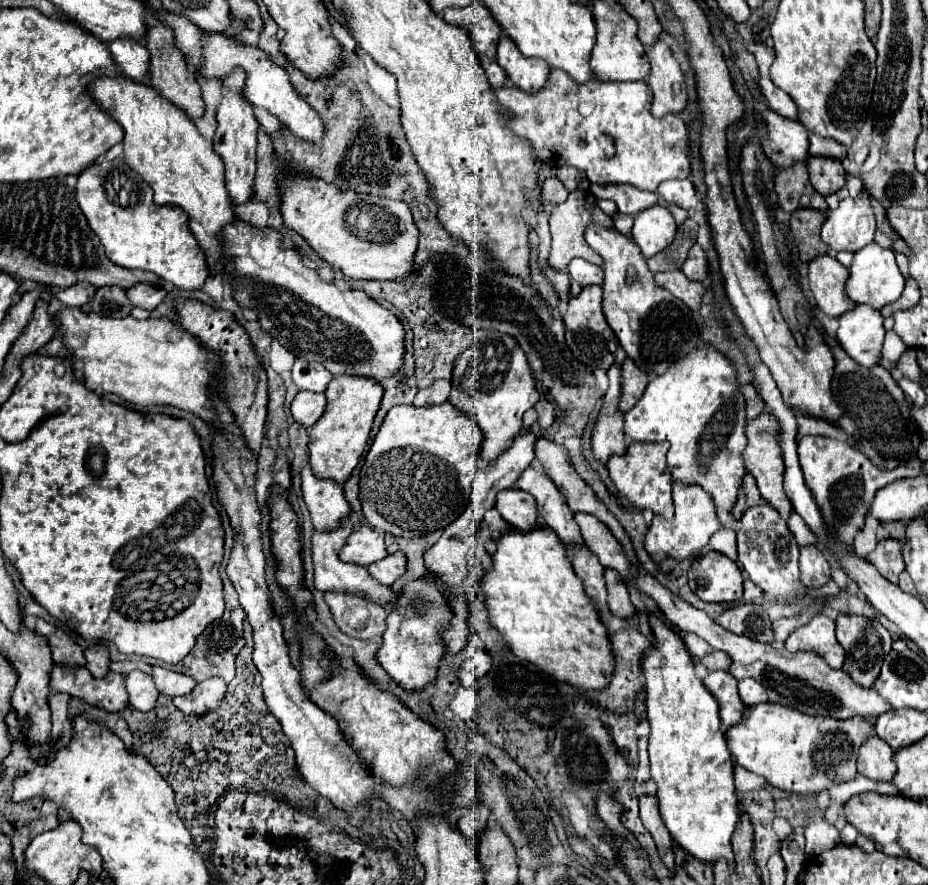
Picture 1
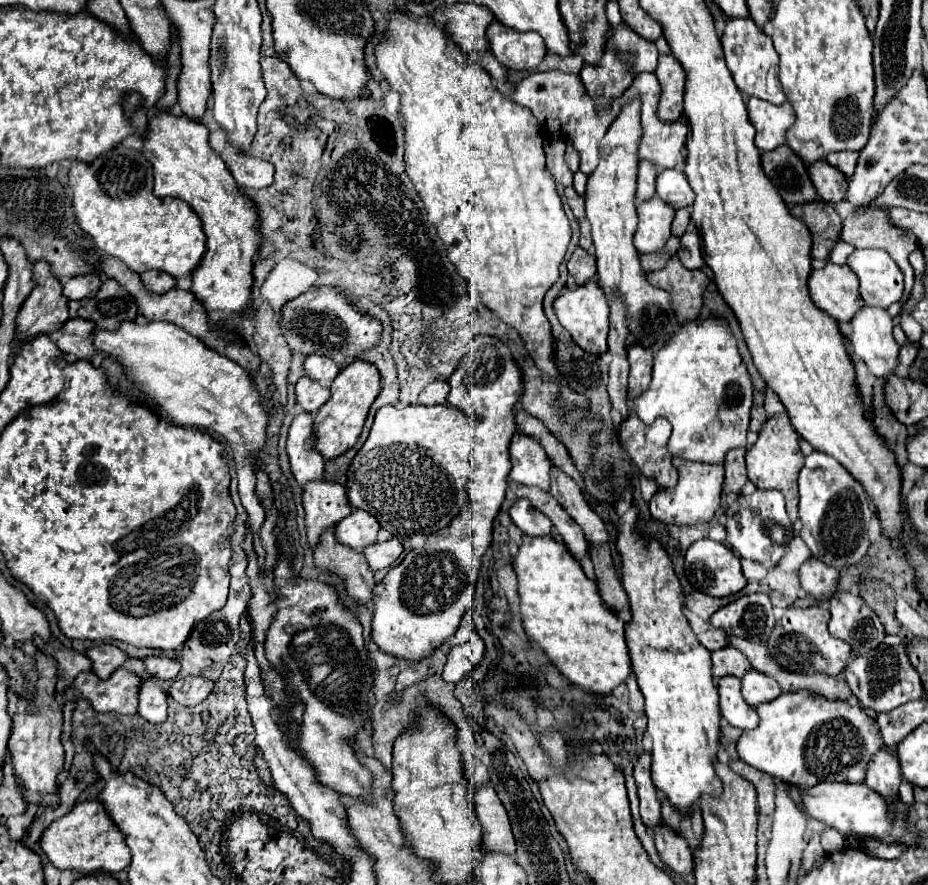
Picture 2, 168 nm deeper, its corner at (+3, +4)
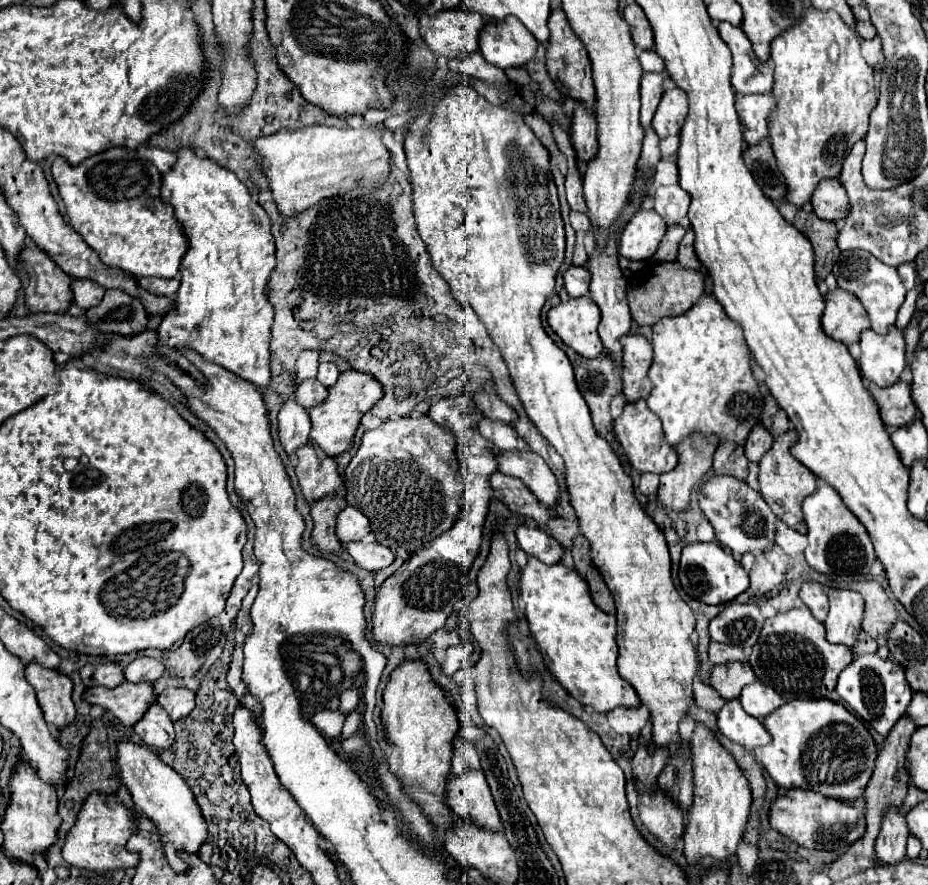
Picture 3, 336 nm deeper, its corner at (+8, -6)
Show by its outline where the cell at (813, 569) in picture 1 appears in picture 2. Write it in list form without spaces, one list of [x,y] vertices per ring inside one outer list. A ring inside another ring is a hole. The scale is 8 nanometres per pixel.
[[[809,558],[799,568],[799,584],[807,594],[813,594],[817,598],[829,596],[831,590],[837,586],[839,572],[831,566],[825,566],[819,558]]]

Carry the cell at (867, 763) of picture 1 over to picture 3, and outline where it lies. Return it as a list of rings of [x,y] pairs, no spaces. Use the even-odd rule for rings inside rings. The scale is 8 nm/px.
[[[890,808],[884,816],[882,830],[876,840],[878,860],[884,866],[900,864],[906,858],[906,840],[908,840],[908,828],[904,816],[896,812],[896,808]]]

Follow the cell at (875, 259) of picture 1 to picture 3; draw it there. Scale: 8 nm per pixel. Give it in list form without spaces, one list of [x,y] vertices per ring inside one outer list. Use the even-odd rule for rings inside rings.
[[[856,250],[856,252],[842,252],[840,260],[836,260],[832,274],[838,280],[838,286],[846,292],[852,292],[862,306],[866,308],[870,320],[872,320],[872,330],[874,332],[888,332],[890,326],[894,326],[896,322],[896,314],[904,302],[906,296],[906,288],[898,276],[898,270],[876,260],[876,256],[872,256],[870,252],[864,250]]]

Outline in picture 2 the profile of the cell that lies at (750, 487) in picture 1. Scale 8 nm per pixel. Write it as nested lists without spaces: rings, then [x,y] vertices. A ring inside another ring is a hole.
[[[745,448],[731,450],[725,456],[725,482],[723,494],[741,494],[743,486],[747,484],[747,468],[745,468]]]

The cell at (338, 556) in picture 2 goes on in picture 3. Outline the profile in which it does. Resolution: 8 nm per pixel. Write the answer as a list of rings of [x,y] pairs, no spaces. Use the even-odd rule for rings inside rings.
[[[340,492],[324,496],[312,504],[312,518],[314,518],[314,530],[312,530],[312,542],[324,550],[324,552],[338,552],[340,542],[334,534],[336,526],[336,514],[346,504],[344,496]]]

